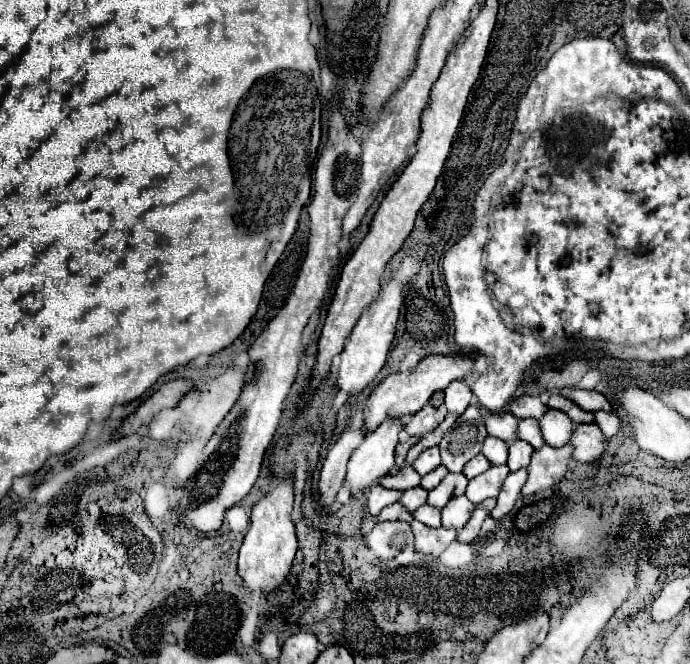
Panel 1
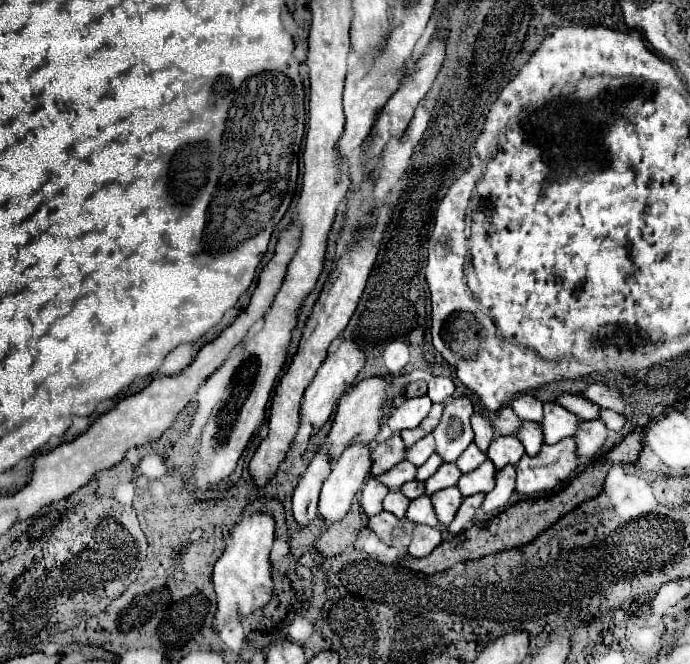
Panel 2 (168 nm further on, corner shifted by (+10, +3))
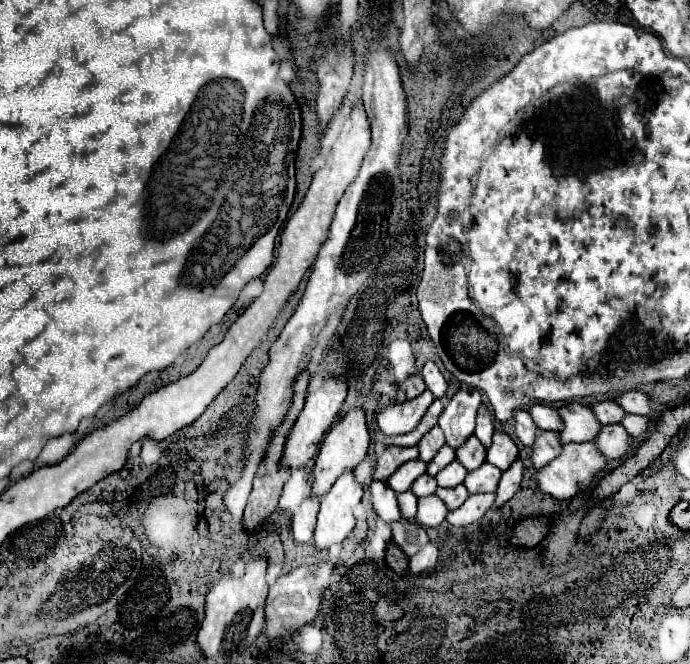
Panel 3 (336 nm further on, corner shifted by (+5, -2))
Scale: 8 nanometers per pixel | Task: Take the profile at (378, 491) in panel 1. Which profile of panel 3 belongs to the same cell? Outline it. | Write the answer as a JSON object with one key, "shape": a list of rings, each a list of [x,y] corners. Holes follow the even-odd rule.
{"shape":[[[371,482],[371,502],[375,508],[375,514],[385,522],[395,522],[401,518],[399,506],[397,506],[397,494],[391,492],[387,482]]]}

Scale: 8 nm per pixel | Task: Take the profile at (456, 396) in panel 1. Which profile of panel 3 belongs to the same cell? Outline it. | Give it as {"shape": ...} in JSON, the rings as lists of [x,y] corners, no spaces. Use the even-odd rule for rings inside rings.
{"shape":[[[427,362],[423,366],[423,380],[425,380],[427,388],[433,392],[435,398],[445,398],[445,394],[447,394],[447,382],[445,382],[443,374],[439,372],[439,368],[435,366],[435,362]]]}

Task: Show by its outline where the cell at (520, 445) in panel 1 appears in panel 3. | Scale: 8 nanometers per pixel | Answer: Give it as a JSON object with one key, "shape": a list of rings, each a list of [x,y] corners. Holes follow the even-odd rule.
{"shape":[[[495,432],[493,444],[487,450],[487,462],[491,462],[493,466],[505,472],[517,458],[519,458],[519,448],[515,446],[515,442],[507,434]]]}

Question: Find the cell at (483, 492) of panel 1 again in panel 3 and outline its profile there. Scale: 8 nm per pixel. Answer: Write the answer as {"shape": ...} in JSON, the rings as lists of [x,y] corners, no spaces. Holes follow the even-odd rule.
{"shape":[[[485,462],[485,464],[481,464],[481,468],[467,474],[463,484],[469,490],[469,494],[495,492],[497,484],[499,484],[499,478],[501,478],[501,470],[495,468],[493,464],[489,464],[489,462]]]}

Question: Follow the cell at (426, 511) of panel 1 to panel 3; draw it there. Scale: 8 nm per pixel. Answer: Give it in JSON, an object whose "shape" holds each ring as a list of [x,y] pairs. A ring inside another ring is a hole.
{"shape":[[[433,494],[433,496],[419,500],[419,510],[417,510],[415,522],[425,528],[435,528],[445,520],[445,516],[447,516],[445,504]]]}

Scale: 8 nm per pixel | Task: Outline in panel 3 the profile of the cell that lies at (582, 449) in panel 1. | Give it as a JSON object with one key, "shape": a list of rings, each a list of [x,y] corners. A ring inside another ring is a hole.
{"shape":[[[621,424],[603,426],[599,430],[597,438],[595,438],[595,446],[607,460],[621,458],[627,452],[627,448],[629,448],[629,440],[627,440],[625,428]]]}

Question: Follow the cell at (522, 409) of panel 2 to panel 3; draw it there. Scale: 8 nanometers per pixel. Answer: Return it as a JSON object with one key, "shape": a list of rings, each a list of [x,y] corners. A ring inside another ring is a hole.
{"shape":[[[535,404],[527,412],[531,414],[531,418],[537,424],[537,428],[541,428],[541,430],[555,430],[555,432],[563,430],[563,422],[559,420],[559,414],[557,414],[555,408],[545,406],[545,404]]]}

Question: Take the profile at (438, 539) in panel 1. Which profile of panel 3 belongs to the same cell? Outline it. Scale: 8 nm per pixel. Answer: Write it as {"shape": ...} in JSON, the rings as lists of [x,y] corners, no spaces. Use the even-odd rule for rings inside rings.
{"shape":[[[435,542],[425,544],[417,554],[413,554],[409,558],[409,570],[413,574],[431,572],[435,568],[435,564],[437,564],[437,554],[439,554],[439,550],[437,550],[437,544]]]}

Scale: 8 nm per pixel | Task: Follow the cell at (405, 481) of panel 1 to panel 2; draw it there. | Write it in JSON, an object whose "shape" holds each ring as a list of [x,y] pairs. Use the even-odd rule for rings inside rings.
{"shape":[[[400,461],[398,465],[394,465],[390,471],[382,473],[380,477],[376,477],[380,483],[384,483],[388,489],[400,489],[404,483],[412,481],[416,477],[416,467],[410,461]]]}

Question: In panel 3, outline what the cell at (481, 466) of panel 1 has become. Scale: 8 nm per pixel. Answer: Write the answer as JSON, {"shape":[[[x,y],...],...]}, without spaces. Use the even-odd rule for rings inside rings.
{"shape":[[[471,436],[471,440],[467,440],[463,448],[459,448],[457,460],[471,472],[471,470],[477,470],[485,462],[485,454],[487,454],[487,448],[475,436]]]}

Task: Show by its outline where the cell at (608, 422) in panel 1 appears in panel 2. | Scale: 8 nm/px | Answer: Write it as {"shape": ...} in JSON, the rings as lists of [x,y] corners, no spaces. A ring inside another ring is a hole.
{"shape":[[[602,409],[600,419],[602,419],[602,421],[606,423],[606,427],[612,429],[612,431],[620,431],[620,429],[624,427],[624,423],[626,423],[626,417],[624,417],[624,415],[620,415],[620,413],[616,413],[616,411],[610,411],[610,409]]]}

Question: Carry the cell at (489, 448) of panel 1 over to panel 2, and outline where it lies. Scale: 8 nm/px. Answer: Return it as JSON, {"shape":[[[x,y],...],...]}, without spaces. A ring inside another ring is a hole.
{"shape":[[[474,413],[472,415],[472,429],[474,429],[474,443],[480,447],[482,453],[486,453],[486,447],[490,445],[492,437],[494,437],[492,425],[480,413]]]}

